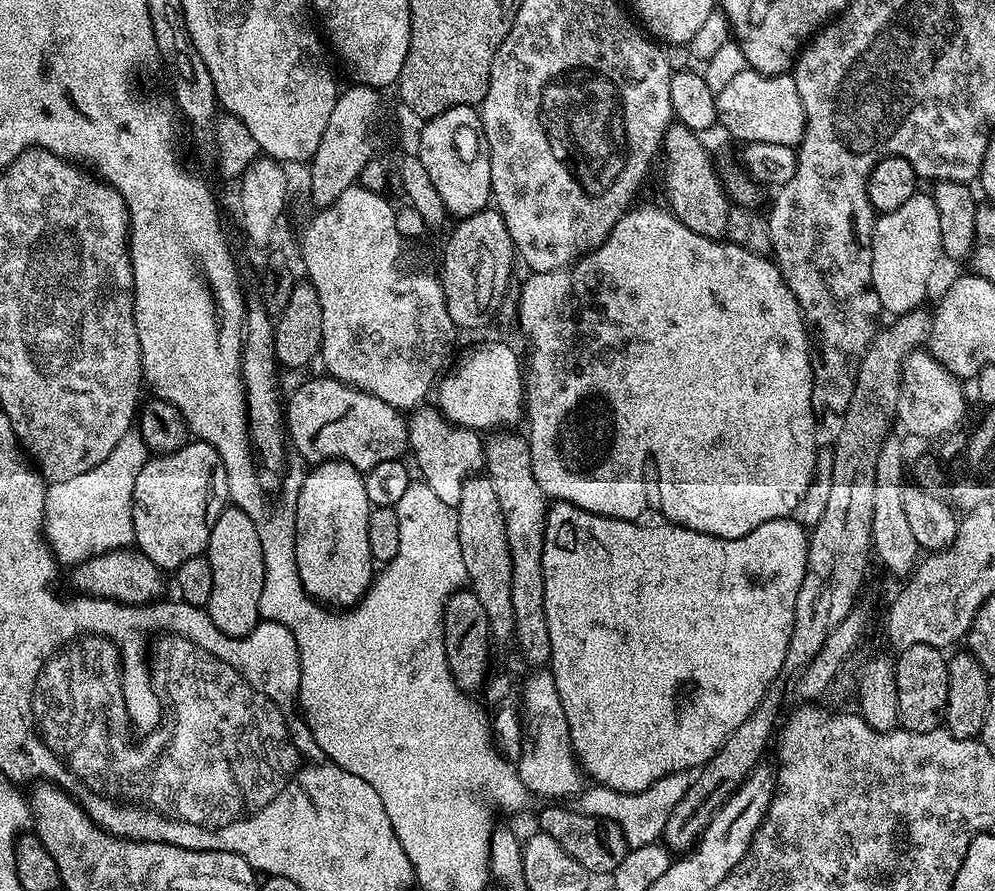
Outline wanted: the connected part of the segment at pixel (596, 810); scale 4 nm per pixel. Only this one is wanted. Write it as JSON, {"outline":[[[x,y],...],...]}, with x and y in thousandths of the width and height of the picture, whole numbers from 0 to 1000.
{"outline":[[[681,866],[661,873],[644,889],[622,889],[616,884],[596,879],[595,884],[591,887],[589,884],[574,895],[573,906],[581,914],[589,914],[593,918],[611,920],[619,925],[621,932],[625,932],[632,952],[644,952],[660,946],[666,939],[669,923],[673,923],[677,914],[677,905],[681,905],[681,900],[689,896],[692,879],[692,872]]]}

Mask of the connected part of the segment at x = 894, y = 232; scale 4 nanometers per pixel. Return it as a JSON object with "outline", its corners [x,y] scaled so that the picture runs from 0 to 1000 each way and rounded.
{"outline":[[[922,213],[903,236],[881,241],[876,264],[876,320],[889,351],[910,355],[930,340],[937,304],[947,292],[946,276],[943,231],[939,231],[939,222],[932,214]]]}

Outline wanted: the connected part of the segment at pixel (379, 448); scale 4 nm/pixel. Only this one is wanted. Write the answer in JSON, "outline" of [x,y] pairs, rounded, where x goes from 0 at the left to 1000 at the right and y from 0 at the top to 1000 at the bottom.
{"outline":[[[322,420],[319,426],[310,426],[302,431],[287,449],[287,489],[297,502],[301,515],[317,523],[326,516],[347,516],[361,530],[370,530],[380,519],[392,519],[403,515],[410,507],[410,474],[403,459],[384,451],[363,435],[355,435],[342,426],[336,426],[329,420]]]}

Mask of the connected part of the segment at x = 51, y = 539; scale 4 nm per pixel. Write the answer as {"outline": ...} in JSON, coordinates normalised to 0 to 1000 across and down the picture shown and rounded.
{"outline":[[[134,483],[123,487],[119,501],[115,501],[115,505],[111,505],[111,511],[104,519],[98,519],[94,527],[86,527],[86,532],[77,532],[74,536],[53,539],[45,547],[44,600],[61,634],[75,635],[95,624],[130,614],[136,607],[133,580],[135,541],[139,541],[139,532],[143,532],[143,523],[149,515],[151,515],[151,508],[147,496],[140,484]]]}

